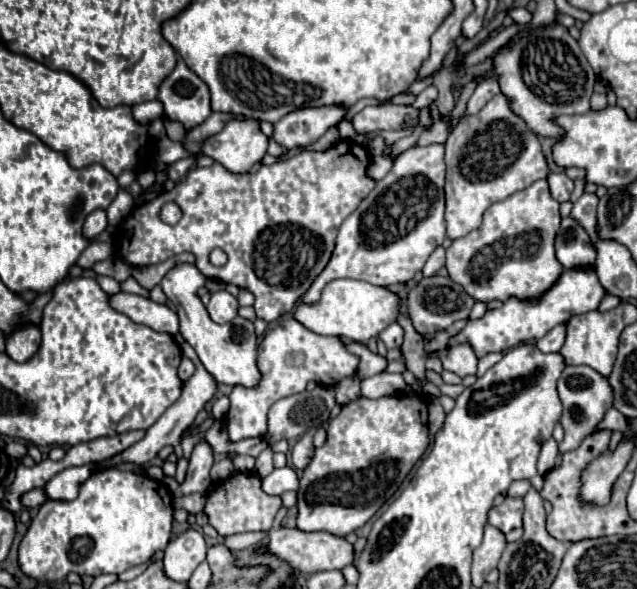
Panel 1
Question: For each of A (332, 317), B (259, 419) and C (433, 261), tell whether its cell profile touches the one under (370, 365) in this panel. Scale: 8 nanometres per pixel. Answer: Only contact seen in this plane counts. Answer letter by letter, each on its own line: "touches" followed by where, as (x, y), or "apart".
A: touches (357, 342)
B: touches (355, 356)
C: apart

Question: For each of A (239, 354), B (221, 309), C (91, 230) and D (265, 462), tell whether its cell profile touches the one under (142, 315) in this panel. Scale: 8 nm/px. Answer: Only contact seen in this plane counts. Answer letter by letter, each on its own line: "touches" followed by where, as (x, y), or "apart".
A: touches (178, 322)
B: apart
C: apart
D: apart

